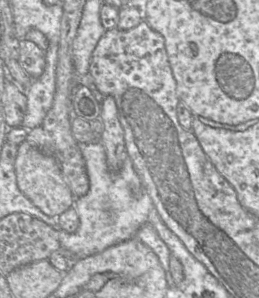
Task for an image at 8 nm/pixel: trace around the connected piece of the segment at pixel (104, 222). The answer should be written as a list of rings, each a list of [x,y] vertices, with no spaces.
[[[101,141],[78,142],[78,147],[89,178],[88,192],[74,199],[73,203],[79,218],[79,227],[74,233],[62,230],[58,224],[52,227],[58,232],[60,246],[75,254],[78,259],[84,259],[134,238],[139,228],[148,222],[148,215],[155,206],[135,172],[129,156],[124,159],[117,172],[112,172],[107,166],[106,153]]]

